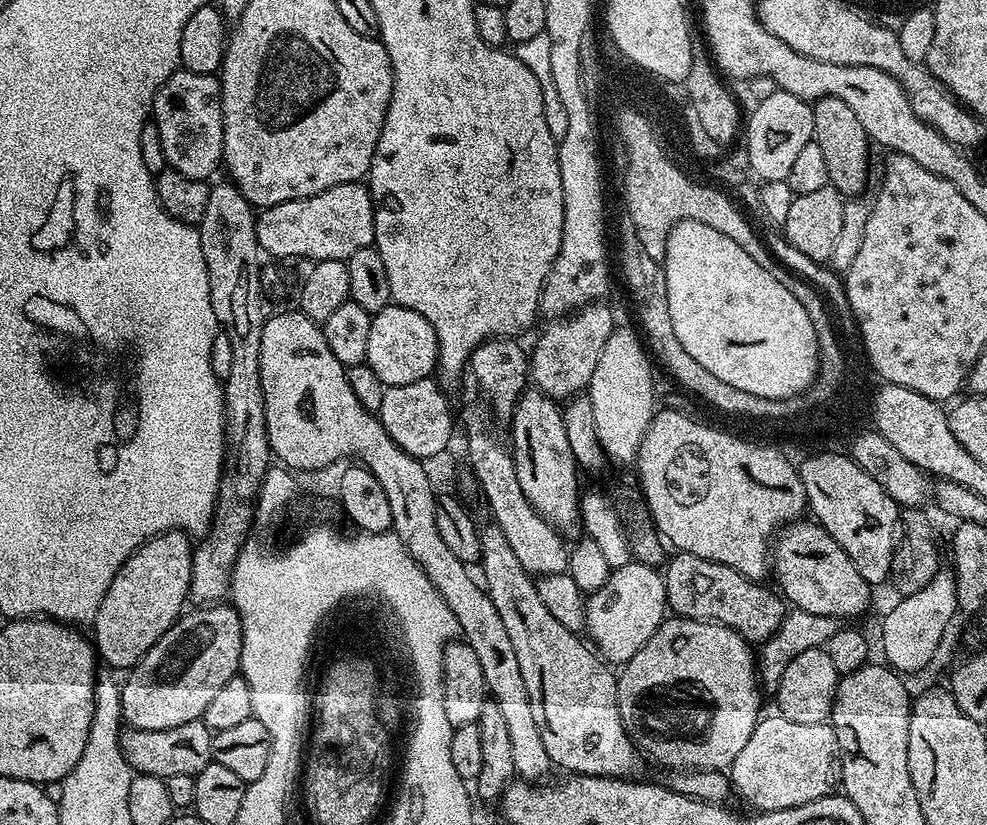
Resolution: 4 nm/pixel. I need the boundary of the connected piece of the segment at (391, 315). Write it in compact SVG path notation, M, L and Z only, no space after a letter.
M390 303L374 313L370 338L366 345L366 362L374 374L389 388L406 386L406 382L427 380L438 368L438 338L434 326L414 310Z

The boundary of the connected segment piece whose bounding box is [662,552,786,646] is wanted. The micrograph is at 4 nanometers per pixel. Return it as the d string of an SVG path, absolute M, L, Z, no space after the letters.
M676 552L673 557L667 561L662 575L668 608L675 615L691 620L715 620L730 626L753 646L763 644L782 626L785 601L775 591L772 593L767 583L751 580L730 566L703 560L689 552Z

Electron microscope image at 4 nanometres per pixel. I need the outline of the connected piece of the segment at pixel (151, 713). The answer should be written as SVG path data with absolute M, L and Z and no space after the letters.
M217 602L207 606L196 606L185 611L180 619L173 622L170 630L154 642L152 649L138 661L136 667L127 673L128 681L123 681L122 717L128 728L138 730L170 730L174 726L182 726L186 722L201 719L210 706L210 702L240 672L242 658L242 622L240 615L228 602Z

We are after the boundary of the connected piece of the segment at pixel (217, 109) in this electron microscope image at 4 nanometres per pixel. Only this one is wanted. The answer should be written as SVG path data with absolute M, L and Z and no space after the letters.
M177 70L167 82L161 86L152 99L151 119L156 120L156 132L160 135L160 148L164 151L167 167L178 174L186 174L186 178L211 181L216 167L221 167L224 159L224 127L222 126L222 106L220 105L220 81L215 75L194 74Z

